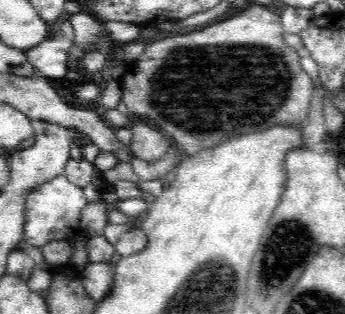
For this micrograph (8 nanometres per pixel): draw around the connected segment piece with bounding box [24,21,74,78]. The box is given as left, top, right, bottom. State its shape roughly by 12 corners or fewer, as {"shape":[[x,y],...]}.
{"shape":[[60,21],[60,37],[50,36],[24,51],[44,76],[68,72],[74,32]]}

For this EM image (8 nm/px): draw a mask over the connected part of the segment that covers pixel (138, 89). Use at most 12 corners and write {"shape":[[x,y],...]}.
{"shape":[[282,7],[144,43],[128,112],[182,158],[305,121]]}

